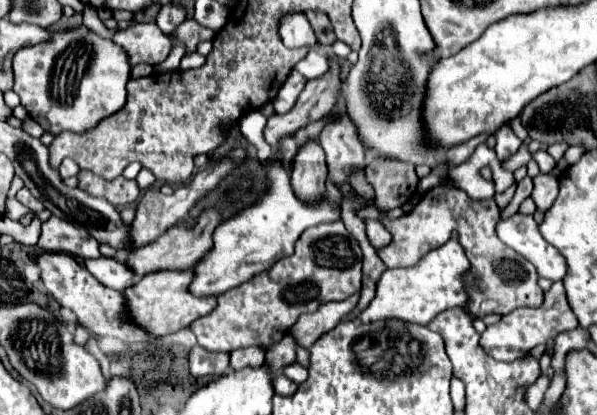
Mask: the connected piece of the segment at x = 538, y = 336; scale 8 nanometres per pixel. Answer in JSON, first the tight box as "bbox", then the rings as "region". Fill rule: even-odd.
{"bbox":[480,282,578,360],"region":[[[554,282],[548,292],[544,292],[542,306],[536,308],[518,308],[510,314],[502,316],[498,324],[492,324],[484,330],[480,344],[482,348],[496,360],[516,360],[524,356],[528,350],[532,350],[536,344],[546,344],[548,340],[554,340],[558,332],[574,330],[578,326],[578,320],[574,318],[574,312],[570,310],[570,302],[566,302],[566,290],[562,282]]]}

